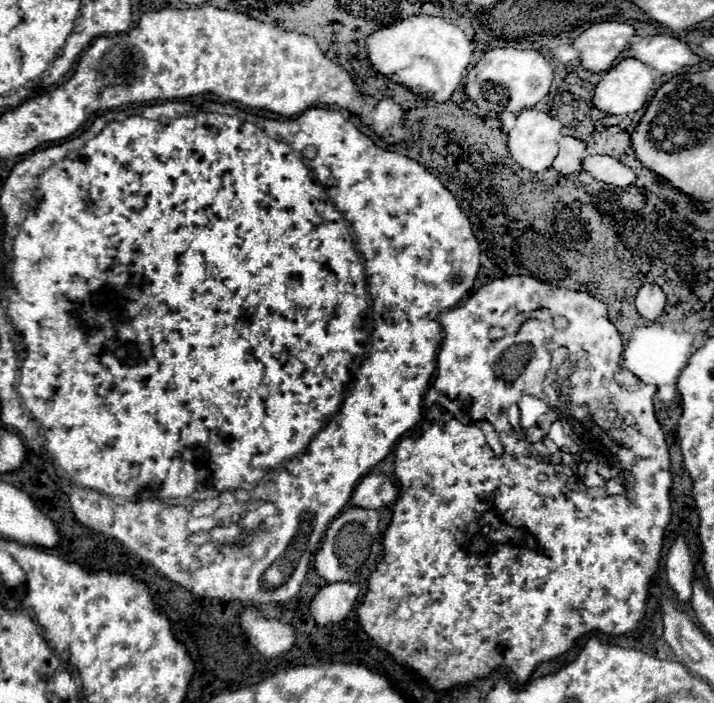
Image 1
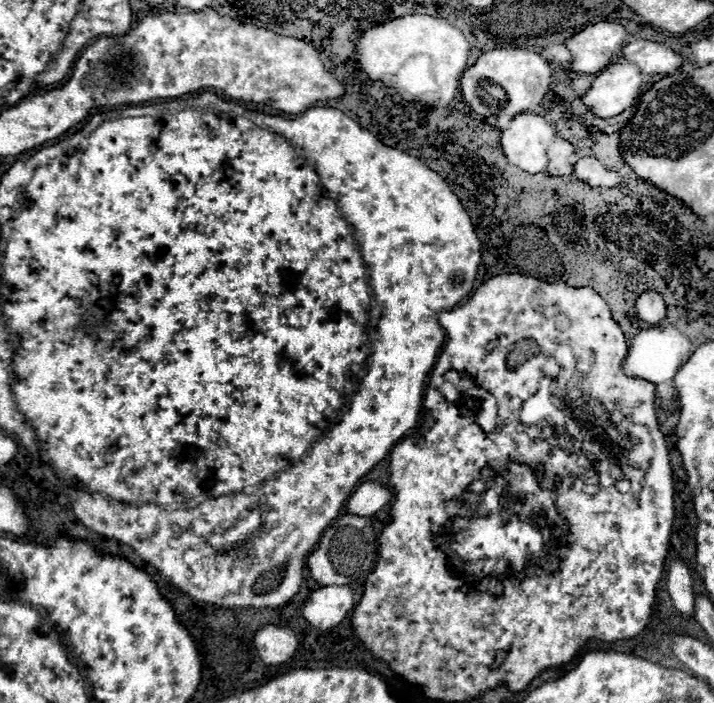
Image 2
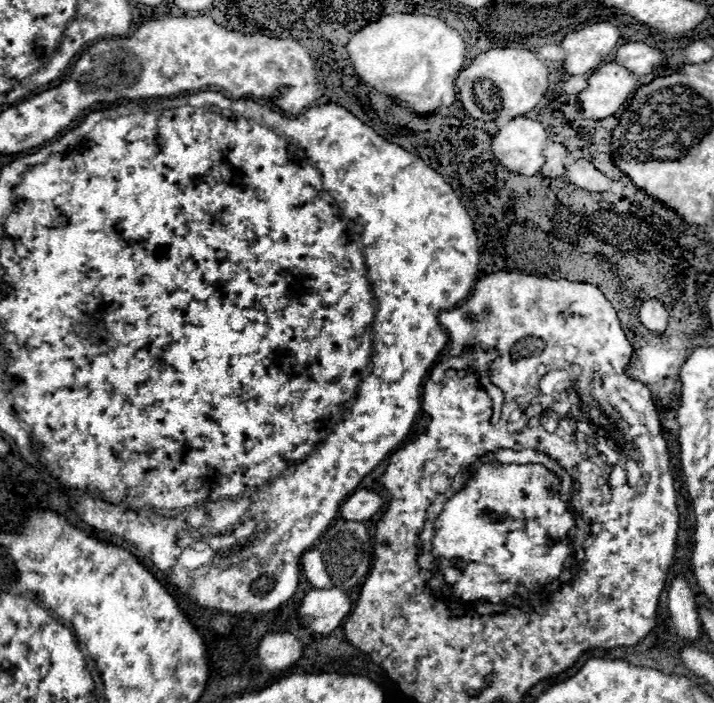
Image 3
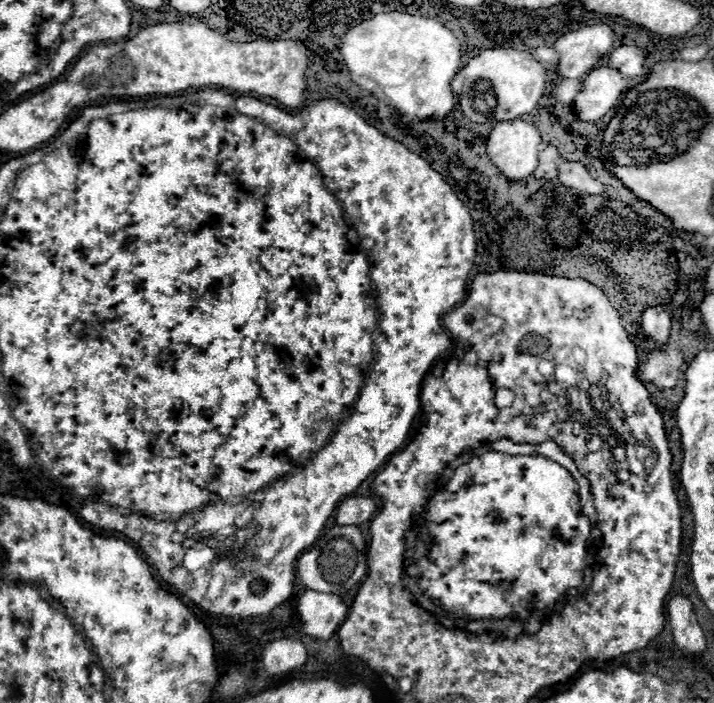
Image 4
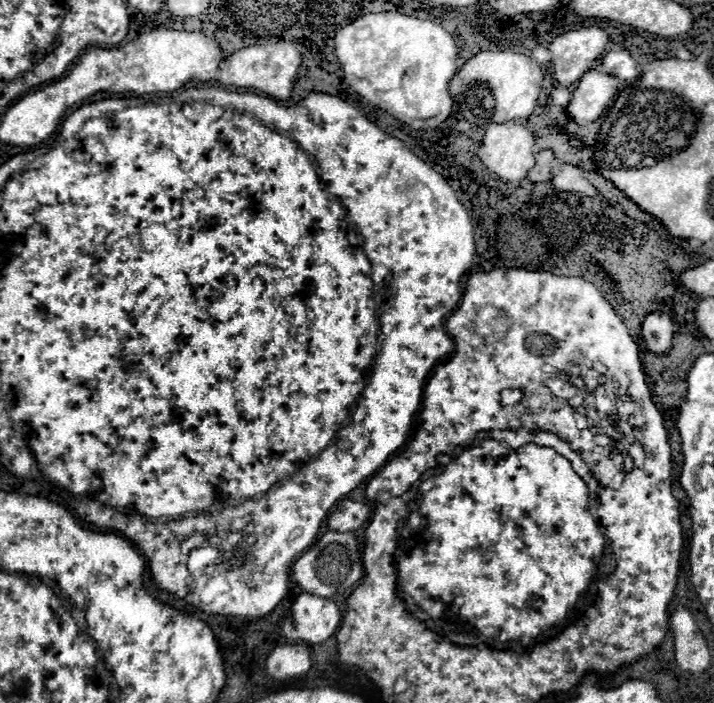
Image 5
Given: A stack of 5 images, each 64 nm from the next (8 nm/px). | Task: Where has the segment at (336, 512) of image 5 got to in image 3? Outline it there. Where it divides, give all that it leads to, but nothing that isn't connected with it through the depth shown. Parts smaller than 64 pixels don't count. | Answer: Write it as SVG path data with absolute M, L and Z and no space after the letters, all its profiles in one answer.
M358 490L354 492L342 506L340 506L340 518L342 520L352 520L352 522L364 522L370 516L374 516L380 506L384 504L384 498L378 492L370 490Z

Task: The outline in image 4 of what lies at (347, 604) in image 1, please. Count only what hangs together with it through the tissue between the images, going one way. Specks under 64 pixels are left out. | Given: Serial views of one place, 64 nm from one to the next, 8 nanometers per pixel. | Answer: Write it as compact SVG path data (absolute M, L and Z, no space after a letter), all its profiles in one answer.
M306 590L298 598L294 618L300 634L328 640L346 618L346 604L336 594Z

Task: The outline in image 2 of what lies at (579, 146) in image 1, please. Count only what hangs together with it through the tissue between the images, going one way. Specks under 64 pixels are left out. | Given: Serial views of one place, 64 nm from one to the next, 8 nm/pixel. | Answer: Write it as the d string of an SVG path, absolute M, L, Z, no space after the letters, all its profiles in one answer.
M554 140L552 146L548 146L548 166L546 172L552 176L570 176L572 174L572 164L570 158L574 156L574 146L566 140Z

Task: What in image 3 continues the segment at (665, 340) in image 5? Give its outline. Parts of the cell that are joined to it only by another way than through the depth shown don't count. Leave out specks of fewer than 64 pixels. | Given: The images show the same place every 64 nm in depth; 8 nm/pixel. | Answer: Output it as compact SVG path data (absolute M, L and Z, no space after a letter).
M646 300L640 306L640 322L650 330L650 332L660 332L664 334L668 328L668 312L658 300Z

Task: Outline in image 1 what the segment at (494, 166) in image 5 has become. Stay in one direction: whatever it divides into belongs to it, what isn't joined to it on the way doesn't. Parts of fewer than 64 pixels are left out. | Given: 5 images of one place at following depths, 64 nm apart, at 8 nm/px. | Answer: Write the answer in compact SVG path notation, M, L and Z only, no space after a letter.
M524 110L518 118L516 118L516 124L514 128L508 132L506 136L506 142L508 142L508 152L512 156L512 160L518 164L518 166L524 166L526 170L530 172L542 172L546 168L552 166L552 160L556 156L556 140L560 136L560 122L550 118L546 112L540 112L540 110Z

